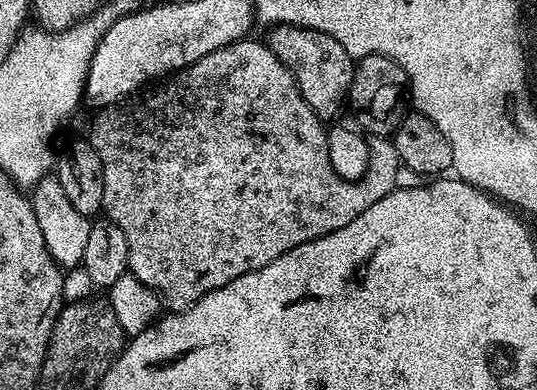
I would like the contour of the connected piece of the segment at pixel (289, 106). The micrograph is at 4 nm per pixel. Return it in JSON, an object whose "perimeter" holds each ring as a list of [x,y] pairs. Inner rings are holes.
{"perimeter":[[[253,40],[236,41],[227,47],[219,47],[219,51],[211,51],[211,55],[203,55],[203,59],[177,70],[164,82],[165,93],[149,93],[146,97],[137,95],[115,105],[98,108],[93,130],[87,134],[89,144],[95,147],[103,163],[101,208],[104,216],[118,224],[127,239],[128,272],[136,275],[145,285],[156,289],[173,311],[194,305],[196,301],[203,299],[203,295],[231,283],[231,279],[239,279],[239,275],[247,275],[247,271],[267,267],[267,263],[279,259],[279,255],[291,251],[291,247],[299,247],[299,243],[307,243],[331,231],[339,231],[339,227],[347,227],[347,223],[351,223],[351,219],[359,219],[359,215],[363,215],[363,211],[367,211],[371,203],[379,203],[383,195],[392,193],[397,188],[396,171],[402,163],[397,148],[389,137],[376,138],[373,162],[358,181],[348,181],[335,175],[335,167],[331,167],[331,158],[327,153],[326,126],[317,112],[303,99],[291,70],[278,59],[264,40]]]}

